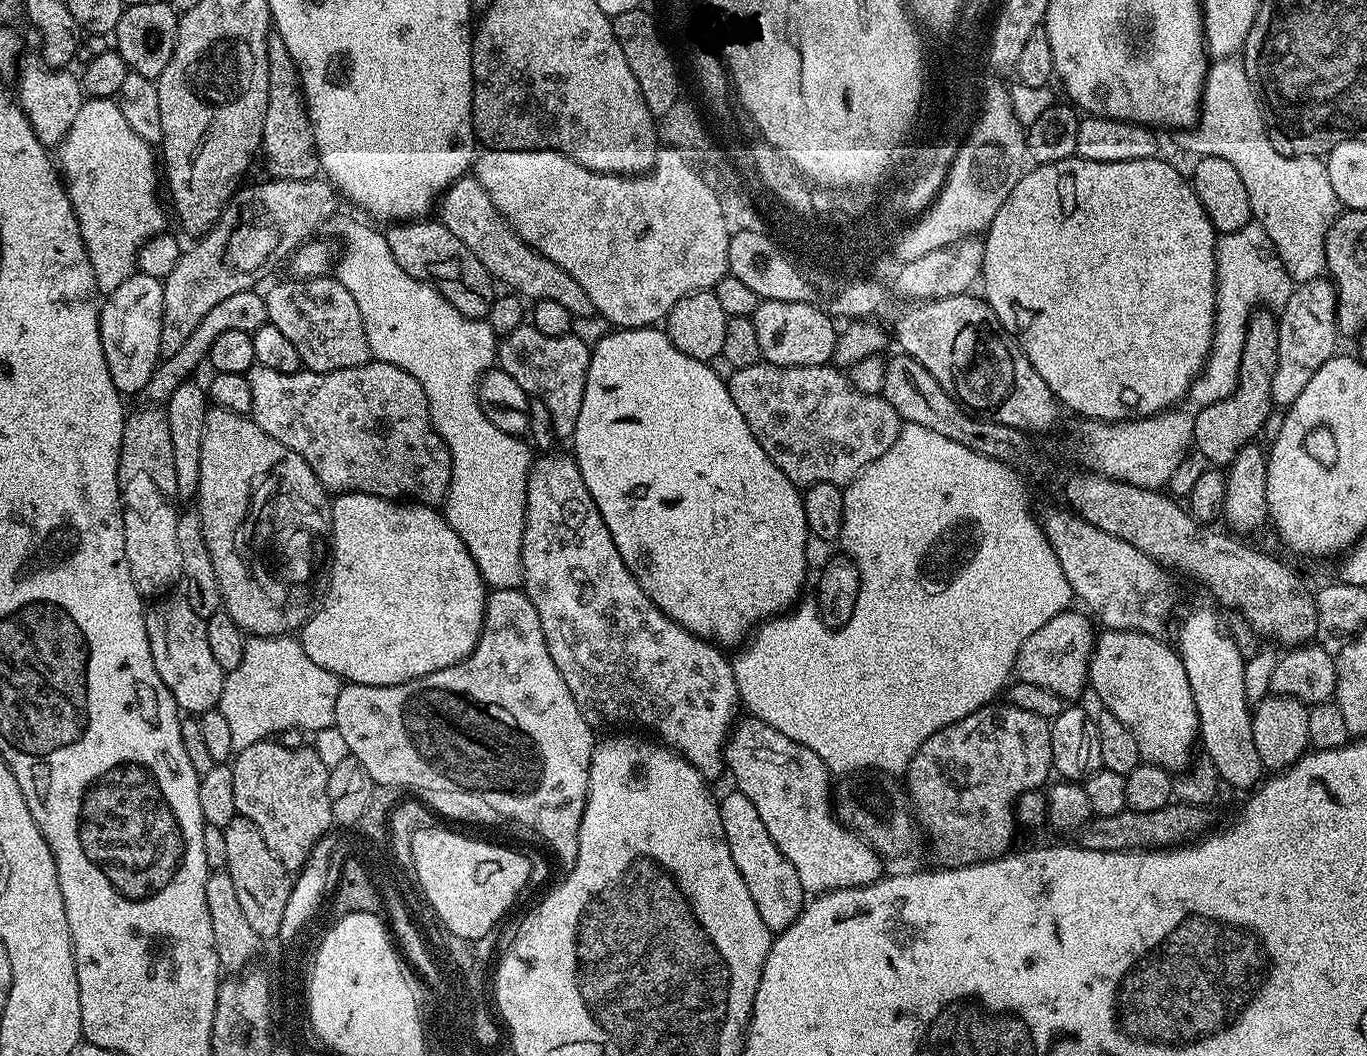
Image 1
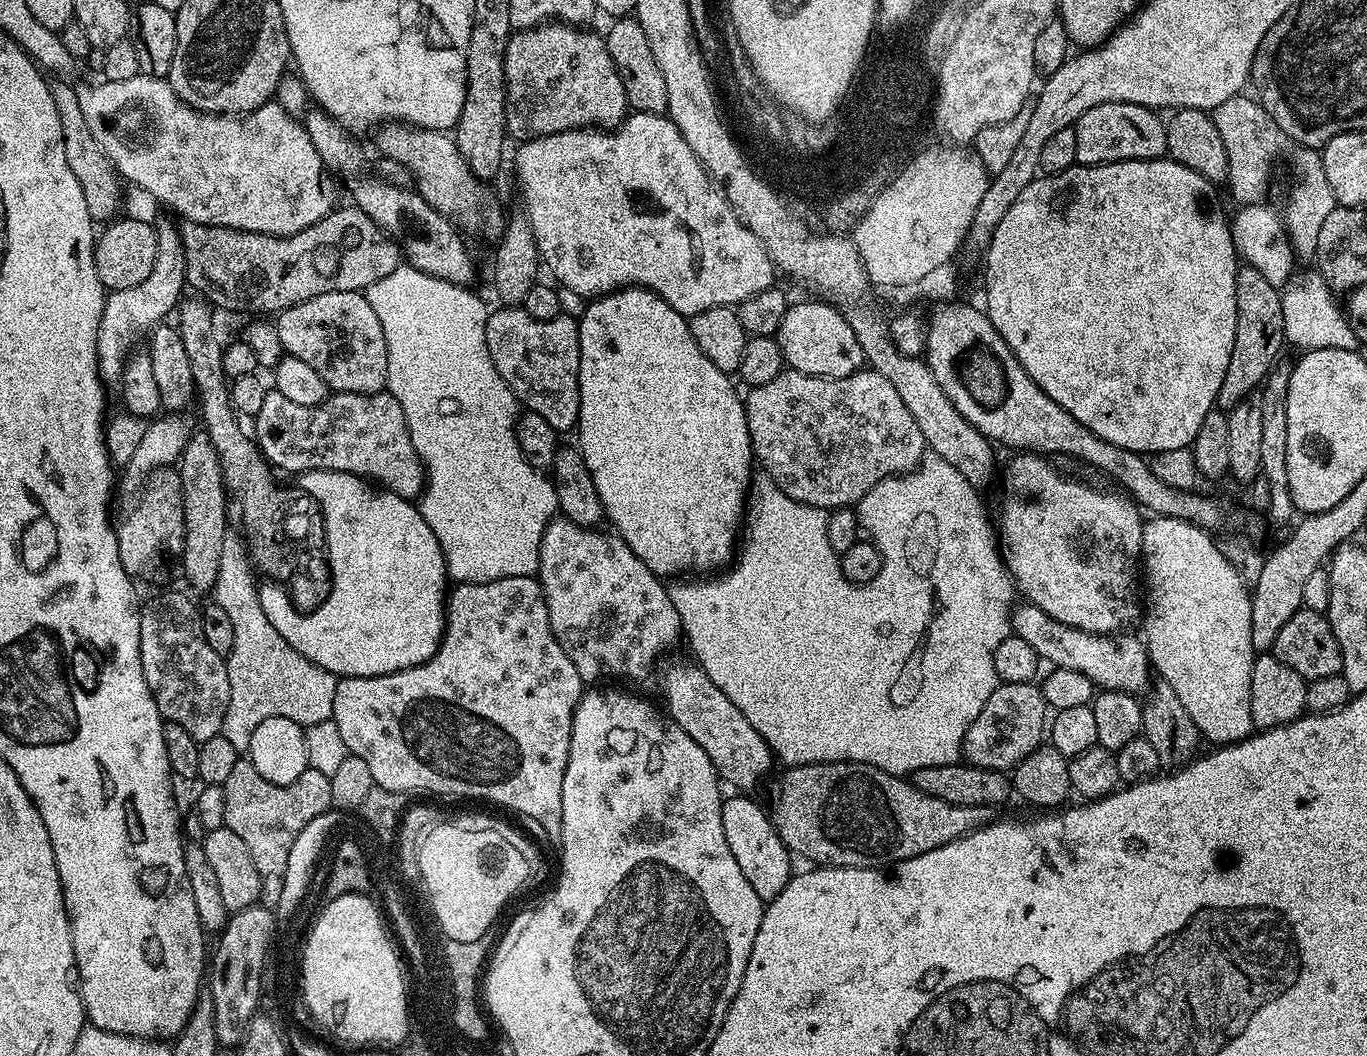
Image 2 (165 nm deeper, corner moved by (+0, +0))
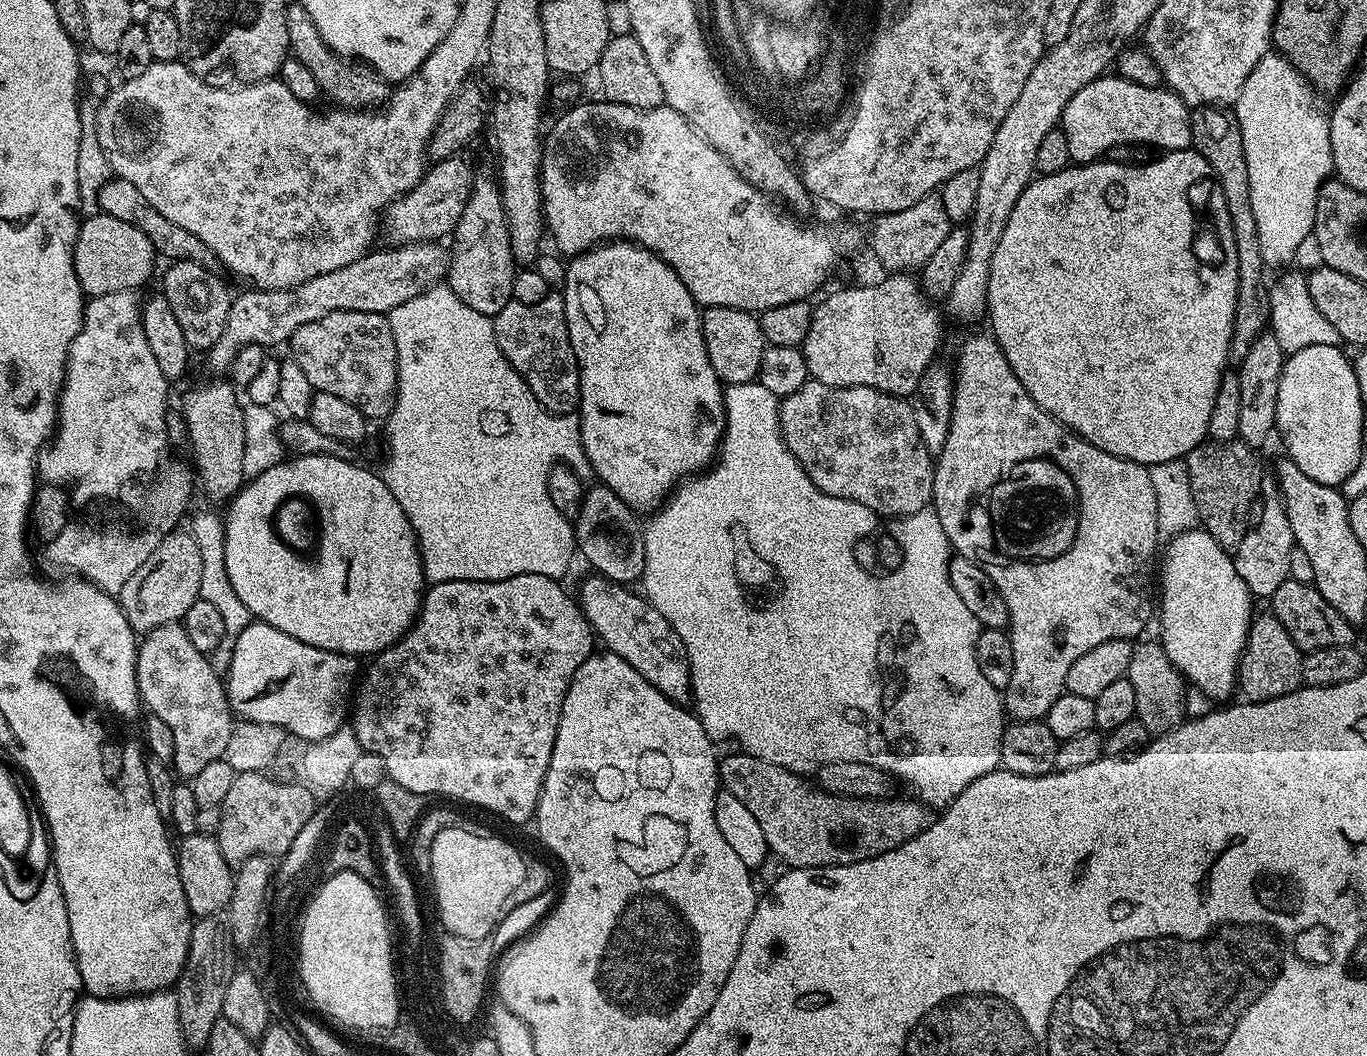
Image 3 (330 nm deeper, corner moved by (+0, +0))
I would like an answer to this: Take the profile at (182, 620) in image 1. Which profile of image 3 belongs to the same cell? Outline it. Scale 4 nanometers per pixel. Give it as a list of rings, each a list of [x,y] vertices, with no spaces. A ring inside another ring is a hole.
[[[183,623],[158,626],[152,632],[143,633],[136,649],[136,690],[139,699],[148,707],[151,715],[162,718],[174,734],[174,758],[171,767],[180,778],[191,778],[203,770],[209,762],[221,759],[226,745],[230,743],[230,734],[234,723],[234,713],[228,707],[228,693],[221,673],[213,668],[211,659],[199,652],[186,638]]]

